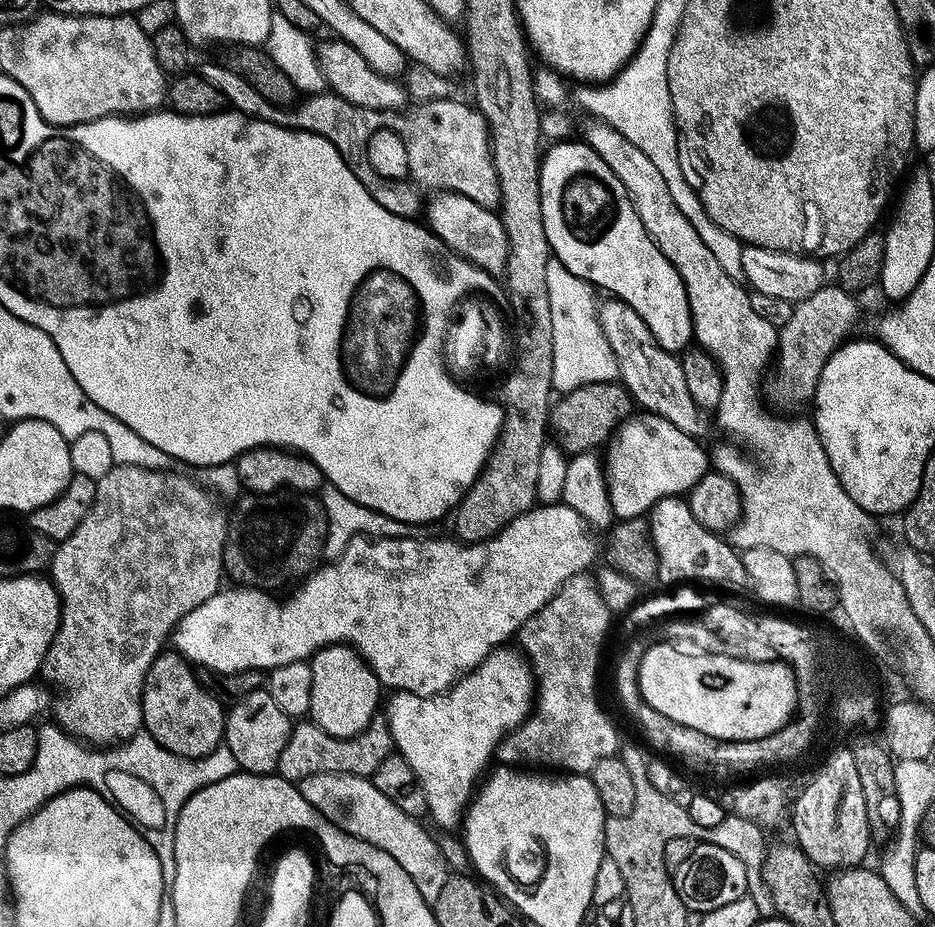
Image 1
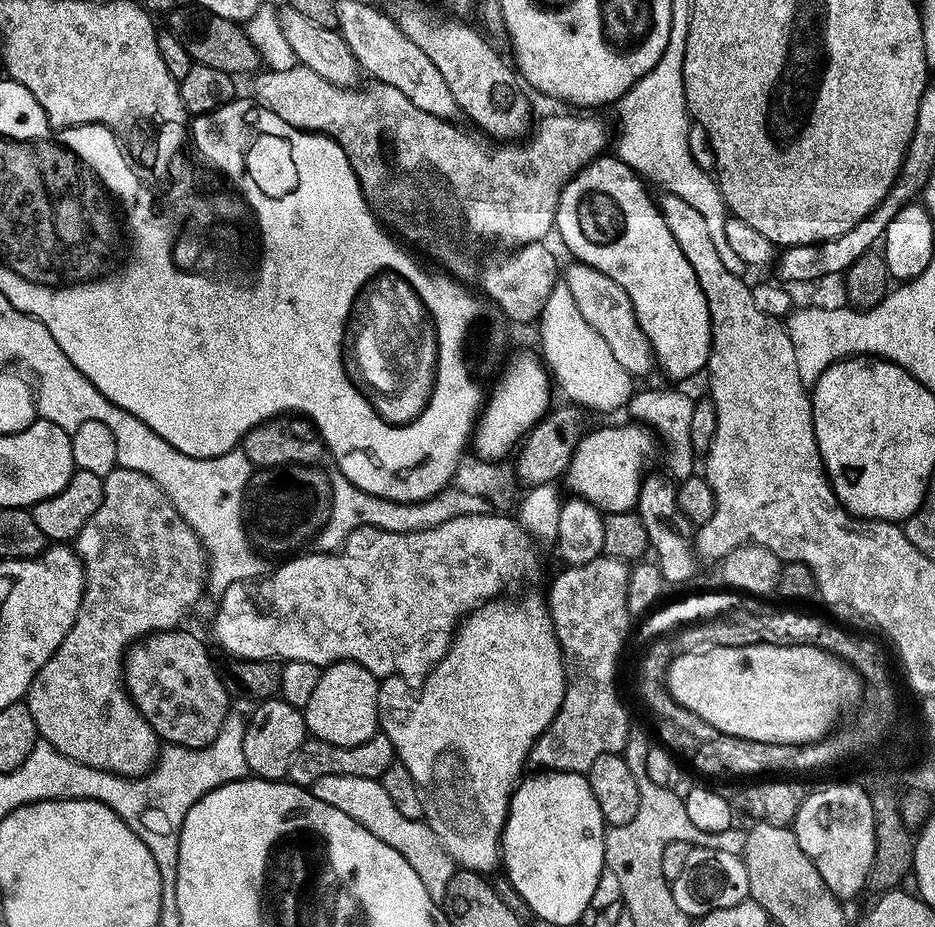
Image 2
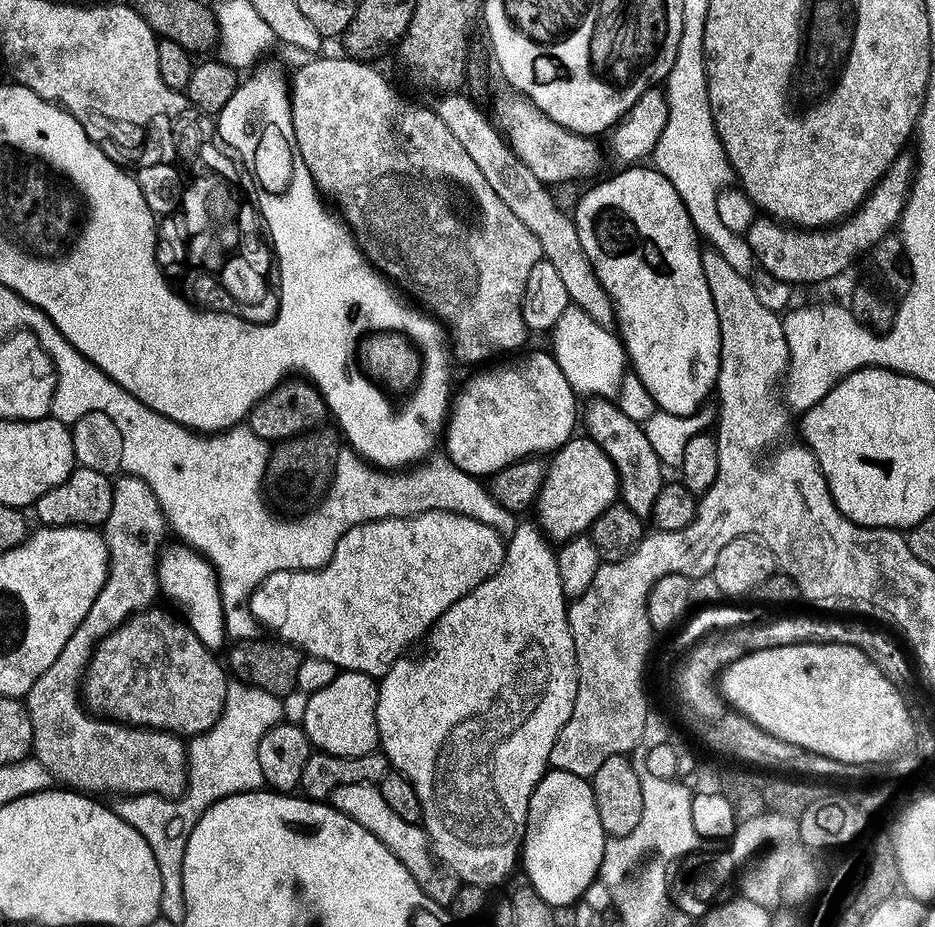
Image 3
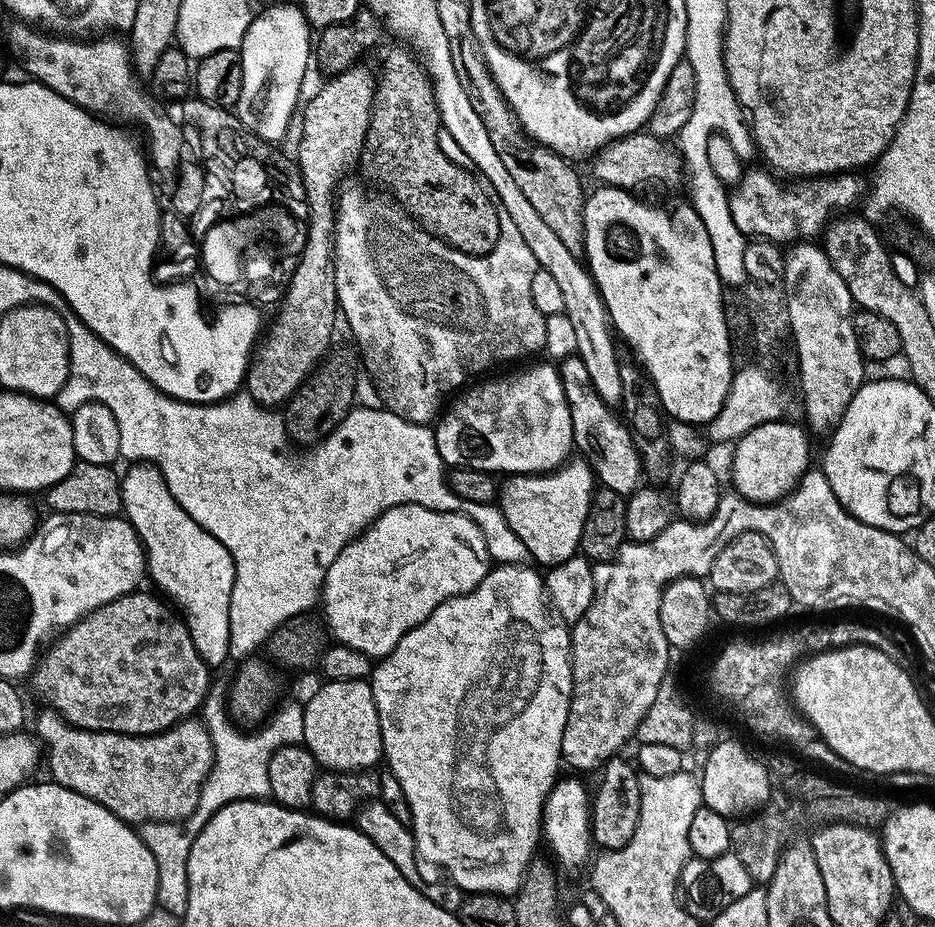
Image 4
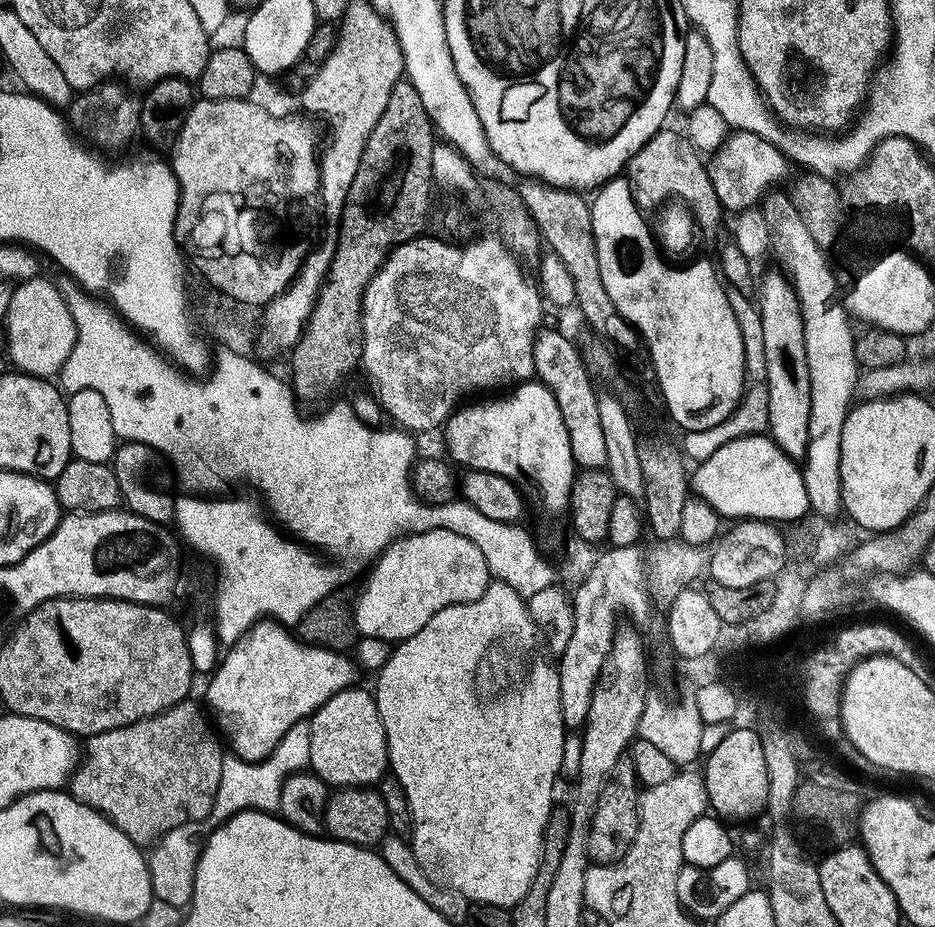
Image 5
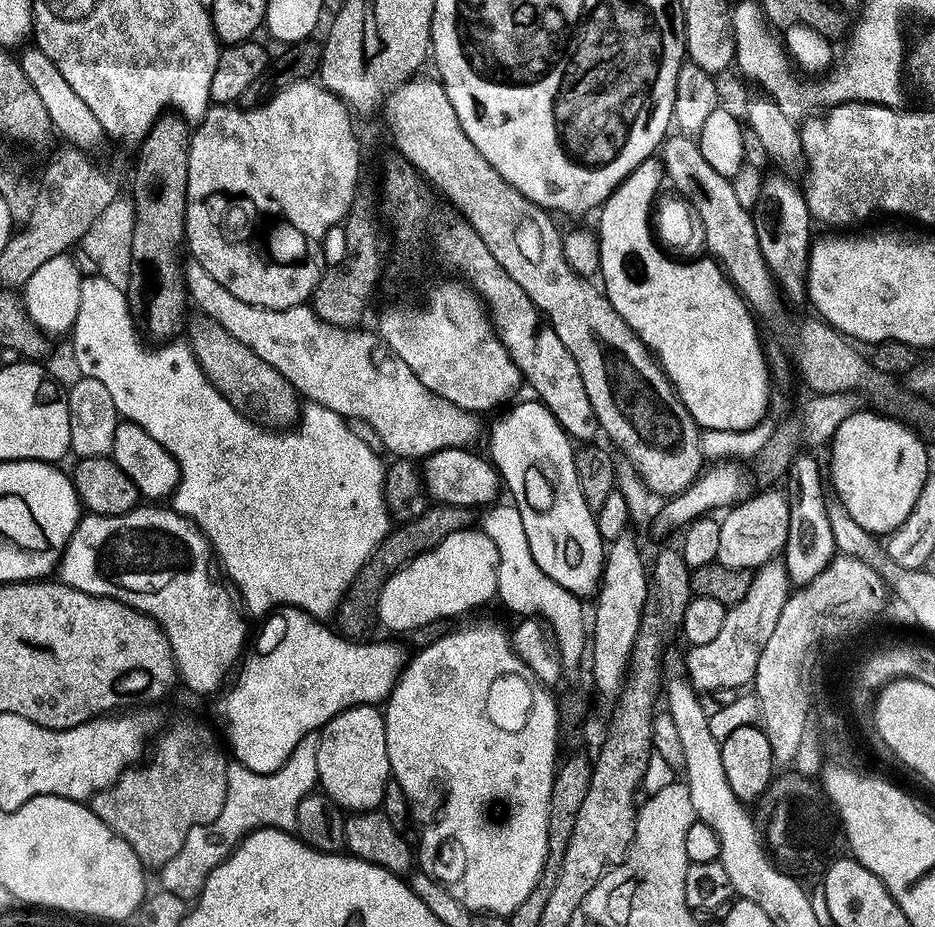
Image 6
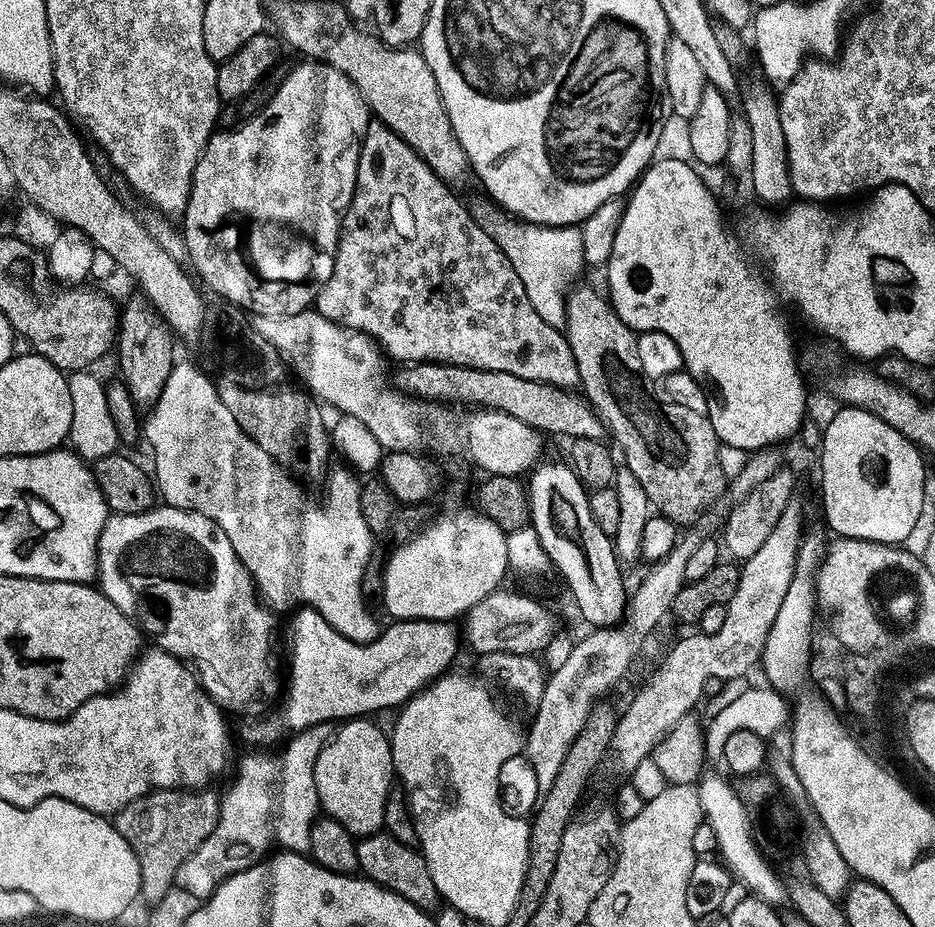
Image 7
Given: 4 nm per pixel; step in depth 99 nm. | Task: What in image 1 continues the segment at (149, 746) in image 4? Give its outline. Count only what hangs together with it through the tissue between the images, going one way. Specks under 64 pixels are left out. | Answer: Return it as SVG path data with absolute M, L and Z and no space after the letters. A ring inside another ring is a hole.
M115 465L110 473L106 474L96 483L94 506L89 514L83 518L82 523L70 534L69 538L59 541L55 545L56 553L51 553L52 573L50 579L56 585L56 592L60 595L60 625L56 636L48 646L44 655L42 676L53 689L61 688L61 692L54 696L54 712L56 708L55 723L63 728L69 736L89 746L115 746L127 741L133 736L141 735L144 727L144 711L140 705L140 695L144 693L144 675L152 665L153 653L143 652L134 641L128 640L131 636L144 636L147 632L160 632L164 627L175 625L194 606L202 606L206 598L215 592L221 591L222 577L224 576L224 544L228 535L228 516L218 506L219 501L199 481L163 469L150 469L146 467L130 467L128 465Z

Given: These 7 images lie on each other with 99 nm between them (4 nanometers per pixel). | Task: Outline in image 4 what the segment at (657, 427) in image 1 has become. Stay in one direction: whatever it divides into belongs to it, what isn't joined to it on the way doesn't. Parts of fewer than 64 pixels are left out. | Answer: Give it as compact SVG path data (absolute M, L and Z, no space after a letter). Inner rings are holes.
M583 458L569 459L549 472L536 475L509 475L499 485L498 506L510 522L510 530L522 538L529 557L541 569L549 570L581 551L580 539L598 481L591 464Z

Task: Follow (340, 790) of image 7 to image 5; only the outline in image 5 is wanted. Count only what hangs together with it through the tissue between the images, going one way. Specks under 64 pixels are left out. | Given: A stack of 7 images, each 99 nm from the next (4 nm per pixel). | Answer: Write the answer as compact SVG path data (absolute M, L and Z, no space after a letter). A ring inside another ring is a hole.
M353 686L334 694L308 720L310 726L310 762L308 768L333 789L363 788L379 785L380 779L389 771L388 743L382 718L378 714L376 697L360 686Z

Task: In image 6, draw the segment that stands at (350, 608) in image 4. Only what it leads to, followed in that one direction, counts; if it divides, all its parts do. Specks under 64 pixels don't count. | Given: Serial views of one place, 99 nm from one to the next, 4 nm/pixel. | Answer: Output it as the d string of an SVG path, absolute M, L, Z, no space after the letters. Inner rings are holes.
M470 527L450 534L448 538L429 552L414 557L403 568L385 582L380 592L379 623L393 628L396 632L408 632L432 626L435 620L444 620L447 616L460 616L488 599L496 596L496 571L498 570L498 550L494 542L483 530Z

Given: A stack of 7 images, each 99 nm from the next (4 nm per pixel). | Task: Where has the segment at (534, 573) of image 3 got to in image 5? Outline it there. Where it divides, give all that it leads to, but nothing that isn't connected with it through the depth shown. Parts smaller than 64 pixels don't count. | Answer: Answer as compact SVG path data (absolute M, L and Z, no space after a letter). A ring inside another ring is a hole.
M492 582L482 598L438 610L438 614L434 614L434 618L430 618L426 626L418 630L418 634L399 641L393 647L389 661L375 677L374 695L378 714L386 730L390 772L398 778L398 782L402 782L402 790L406 790L406 802L410 802L412 811L410 843L414 854L435 884L461 892L469 902L476 904L493 904L499 908L511 909L526 894L526 890L530 890L536 871L540 869L544 828L554 811L552 791L556 788L556 775L564 764L566 725L560 705L560 673L557 665L546 655L541 637L539 640L536 633L538 634L538 627L531 620L525 597L510 586Z

